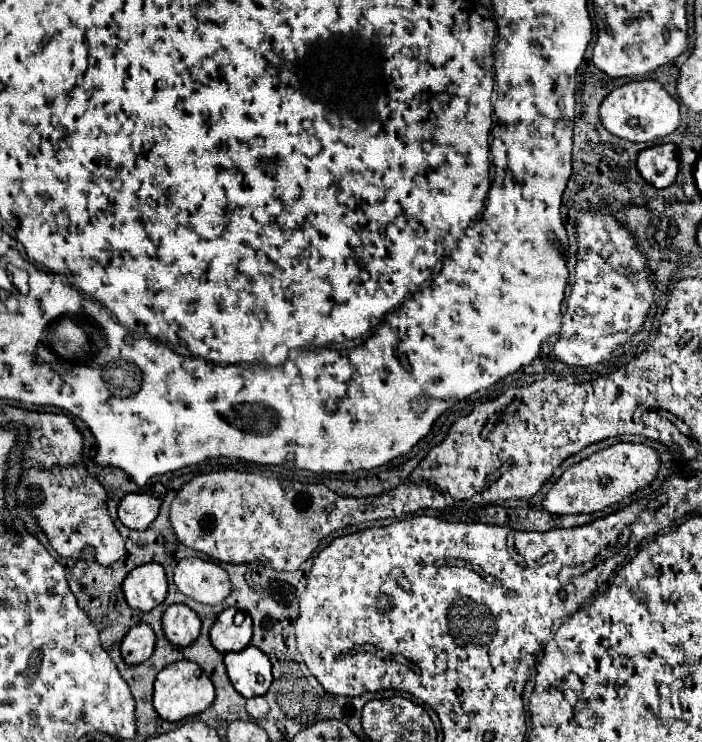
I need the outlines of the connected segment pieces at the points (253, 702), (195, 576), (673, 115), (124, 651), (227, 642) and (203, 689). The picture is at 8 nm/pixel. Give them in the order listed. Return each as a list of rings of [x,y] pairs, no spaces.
[[[263,696],[251,698],[251,700],[247,700],[247,712],[249,712],[249,716],[251,716],[253,720],[261,722],[261,720],[265,720],[267,714],[269,714],[269,704],[267,704],[267,700],[265,700]]]
[[[203,558],[179,560],[173,580],[179,592],[201,604],[219,604],[231,592],[229,574],[219,564]]]
[[[635,80],[621,88],[615,88],[601,104],[599,110],[603,126],[625,140],[631,142],[653,142],[679,128],[679,104],[657,80]]]
[[[137,624],[127,632],[121,642],[121,656],[127,664],[141,664],[145,662],[155,648],[155,632],[149,624]]]
[[[235,608],[223,610],[211,628],[211,642],[223,654],[239,652],[251,642],[251,634],[253,634],[251,616],[245,614],[245,622],[241,626],[235,626],[235,622],[233,622],[235,614],[237,614]]]
[[[191,660],[173,662],[173,664],[165,666],[157,674],[155,694],[153,694],[153,706],[155,706],[157,714],[163,720],[167,720],[167,722],[179,722],[185,716],[193,716],[193,714],[199,714],[199,712],[207,710],[213,704],[213,698],[215,698],[213,682],[201,670],[201,666],[195,664],[195,662],[191,662]]]

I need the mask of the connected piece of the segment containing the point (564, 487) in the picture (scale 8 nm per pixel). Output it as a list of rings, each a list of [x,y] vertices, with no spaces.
[[[615,444],[573,464],[547,492],[543,506],[551,514],[591,514],[601,512],[627,496],[651,486],[661,468],[659,454],[649,444]]]

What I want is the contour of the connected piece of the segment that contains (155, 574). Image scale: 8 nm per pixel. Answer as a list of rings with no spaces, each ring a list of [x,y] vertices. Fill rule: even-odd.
[[[141,564],[123,580],[123,594],[133,610],[149,612],[167,598],[167,576],[161,564]]]

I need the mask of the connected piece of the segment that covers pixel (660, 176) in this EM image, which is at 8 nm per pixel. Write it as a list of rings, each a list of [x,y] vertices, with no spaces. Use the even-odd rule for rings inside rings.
[[[659,144],[639,152],[637,168],[639,174],[655,188],[667,188],[673,184],[679,168],[675,144]]]

